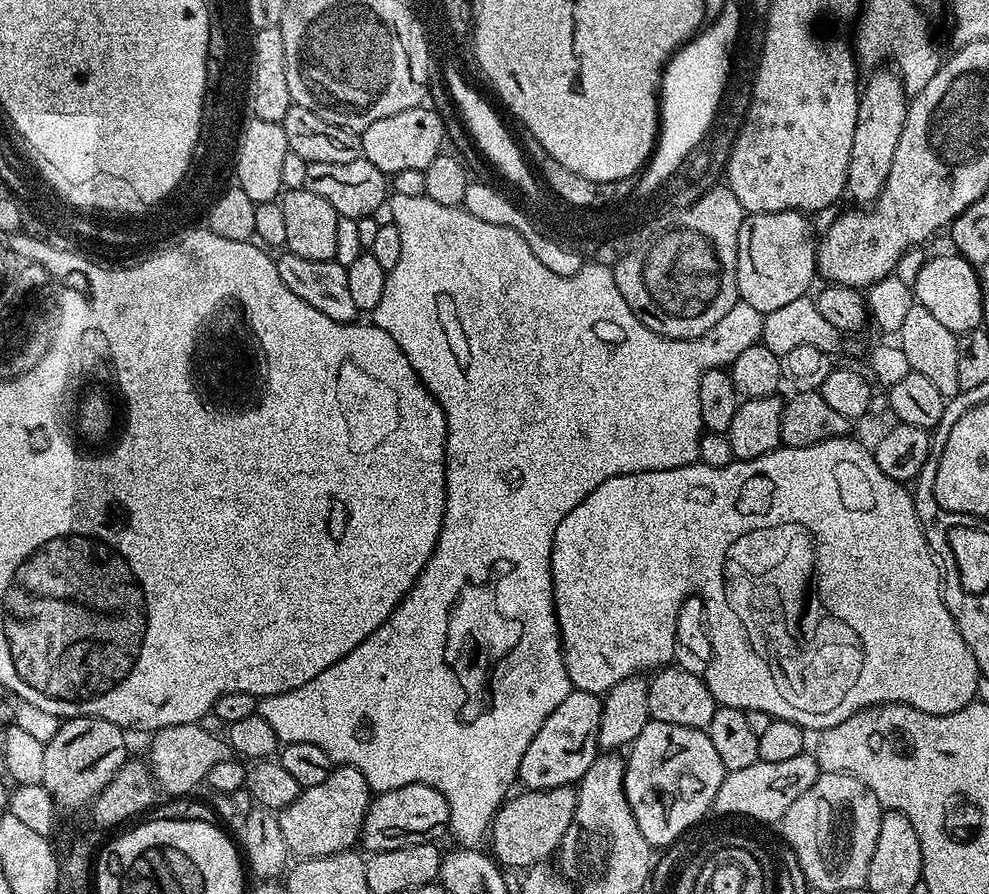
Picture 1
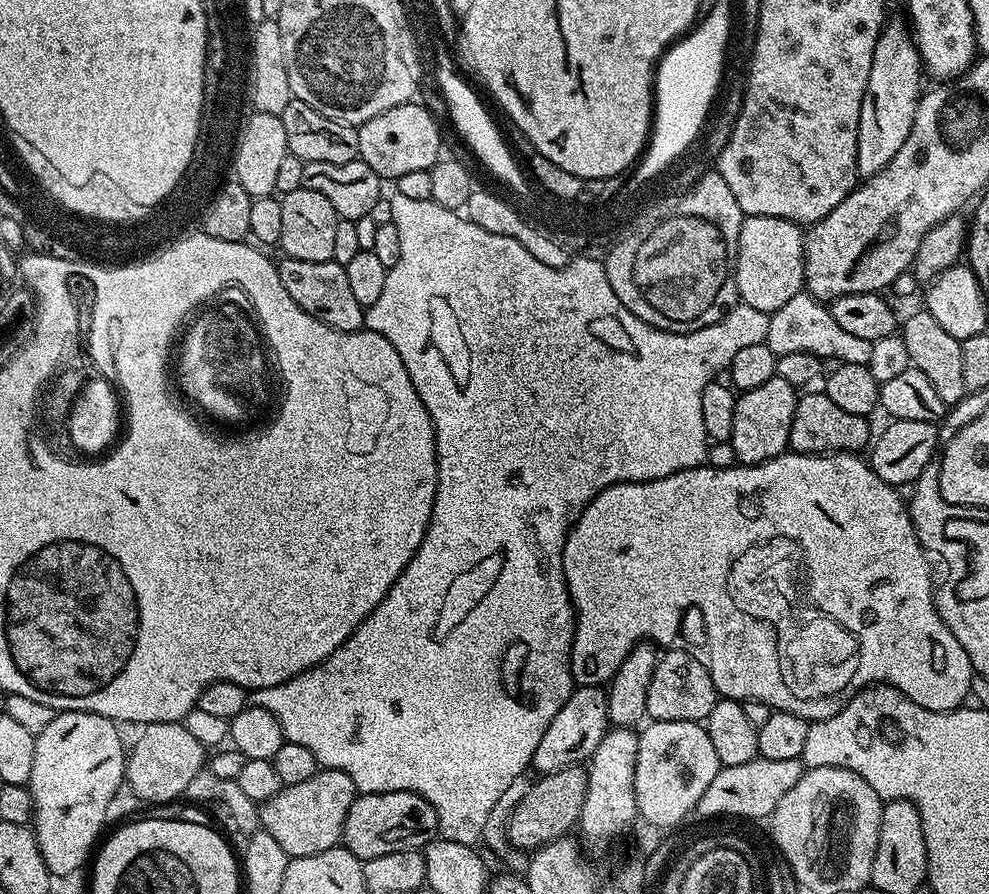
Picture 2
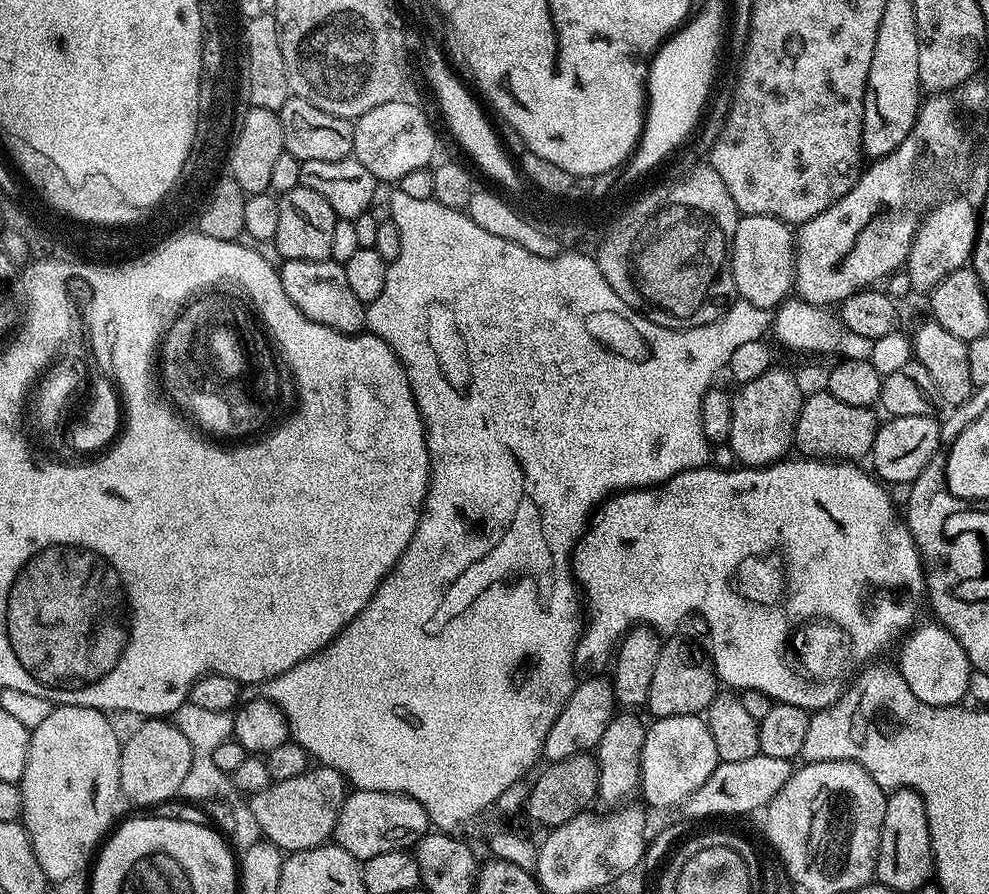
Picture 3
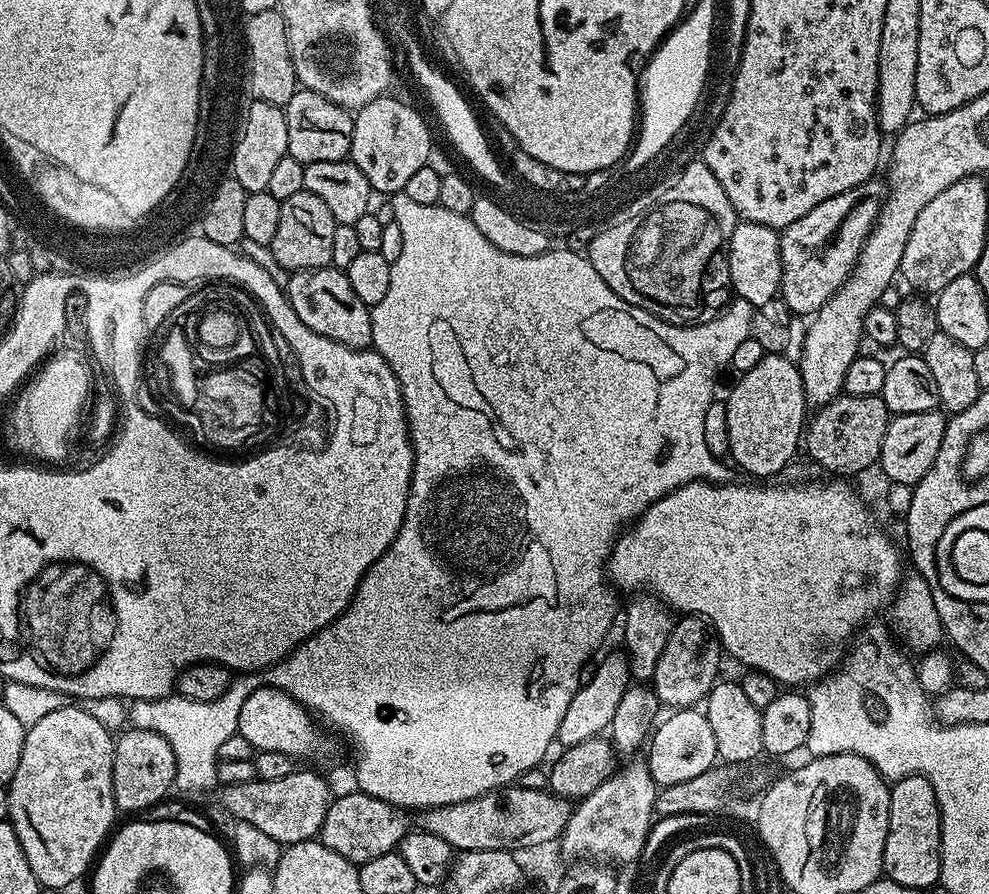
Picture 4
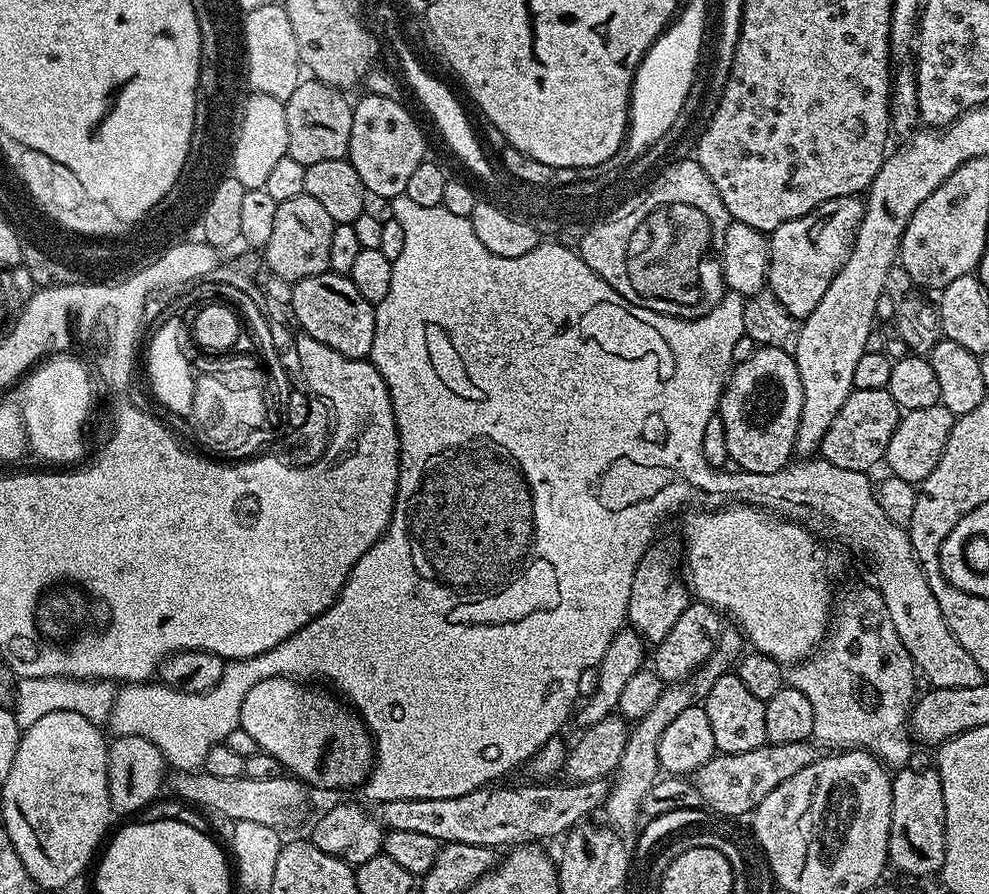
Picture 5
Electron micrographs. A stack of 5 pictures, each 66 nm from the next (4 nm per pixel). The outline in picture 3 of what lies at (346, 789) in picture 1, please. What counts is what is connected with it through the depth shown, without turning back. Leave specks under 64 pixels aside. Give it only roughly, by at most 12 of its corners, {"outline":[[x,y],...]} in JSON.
{"outline":[[316,766],[251,793],[263,839],[291,854],[329,843],[345,795]]}

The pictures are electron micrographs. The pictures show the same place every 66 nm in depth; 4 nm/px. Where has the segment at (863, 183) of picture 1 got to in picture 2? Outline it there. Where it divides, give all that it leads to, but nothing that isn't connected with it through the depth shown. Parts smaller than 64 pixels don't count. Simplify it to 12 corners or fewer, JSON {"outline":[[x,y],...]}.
{"outline":[[885,23],[858,122],[856,175],[910,138],[922,66],[909,25]]}

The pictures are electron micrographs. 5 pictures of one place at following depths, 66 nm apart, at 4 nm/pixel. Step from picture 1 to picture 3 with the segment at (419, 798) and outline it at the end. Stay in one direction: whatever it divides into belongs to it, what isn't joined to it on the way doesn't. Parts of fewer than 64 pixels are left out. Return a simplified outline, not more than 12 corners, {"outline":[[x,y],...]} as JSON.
{"outline":[[352,790],[331,839],[358,861],[411,849],[430,830],[422,802]]}

